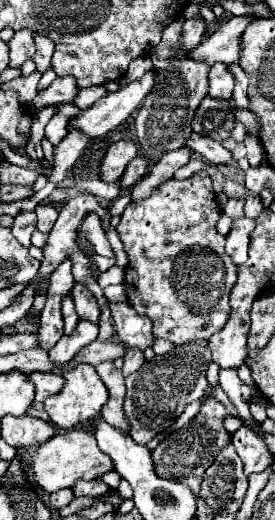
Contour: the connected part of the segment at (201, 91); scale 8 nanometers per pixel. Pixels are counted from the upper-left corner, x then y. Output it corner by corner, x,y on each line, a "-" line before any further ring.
183,17
167,25
161,41
149,53
153,61
157,85
155,89
149,91
149,95
145,97
143,105
135,115
137,141
141,147
141,153
149,157
151,163
159,161
161,155
185,145
187,137
193,133
191,121
197,111
197,105
201,103
201,99
207,95
207,89
209,89
209,83
207,83
209,65
193,61
189,57
189,51
181,49
181,25
183,25

